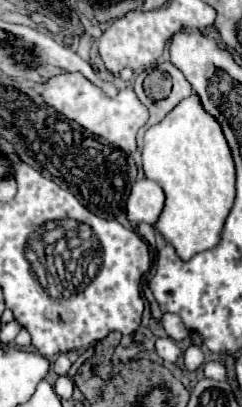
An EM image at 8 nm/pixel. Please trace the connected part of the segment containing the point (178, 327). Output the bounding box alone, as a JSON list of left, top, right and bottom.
[160,313,189,342]

